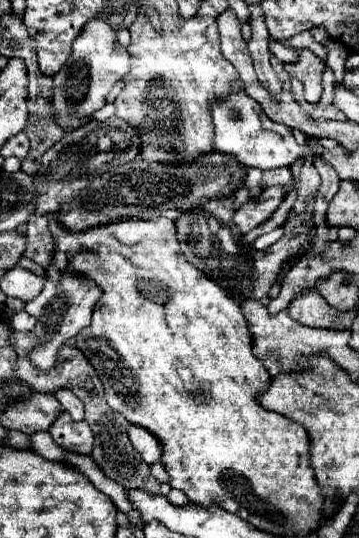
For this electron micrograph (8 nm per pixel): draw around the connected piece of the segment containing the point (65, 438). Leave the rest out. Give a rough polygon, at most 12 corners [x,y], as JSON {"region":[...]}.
{"region":[[62,413],[50,427],[52,439],[70,453],[92,453],[86,421]]}

